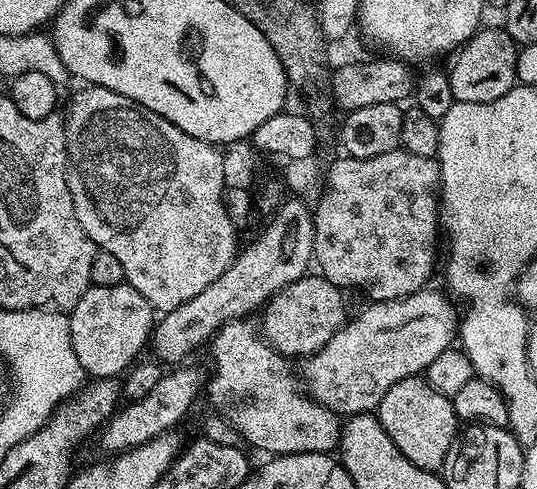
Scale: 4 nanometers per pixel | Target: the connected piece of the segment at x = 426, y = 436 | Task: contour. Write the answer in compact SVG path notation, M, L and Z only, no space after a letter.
M423 375L394 382L394 386L386 390L386 398L382 398L378 415L386 434L394 438L394 446L398 446L414 466L435 473L443 469L444 459L458 431L456 411L451 399L438 394Z

